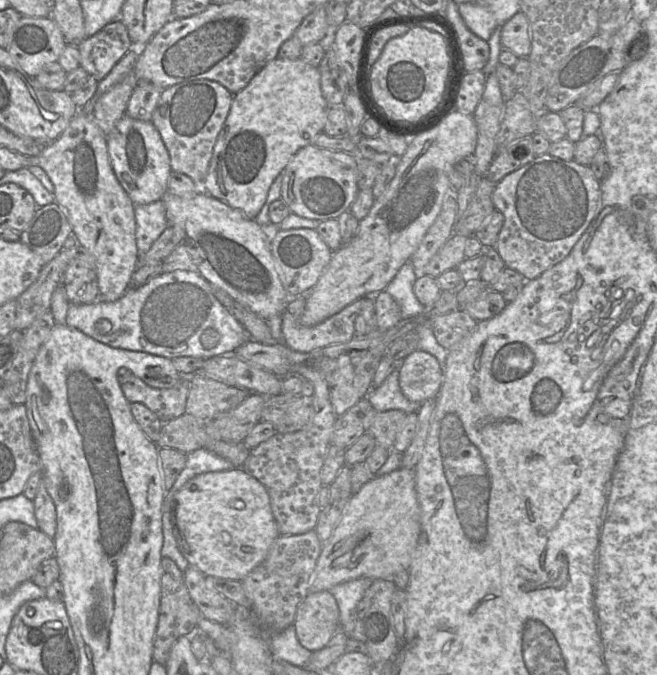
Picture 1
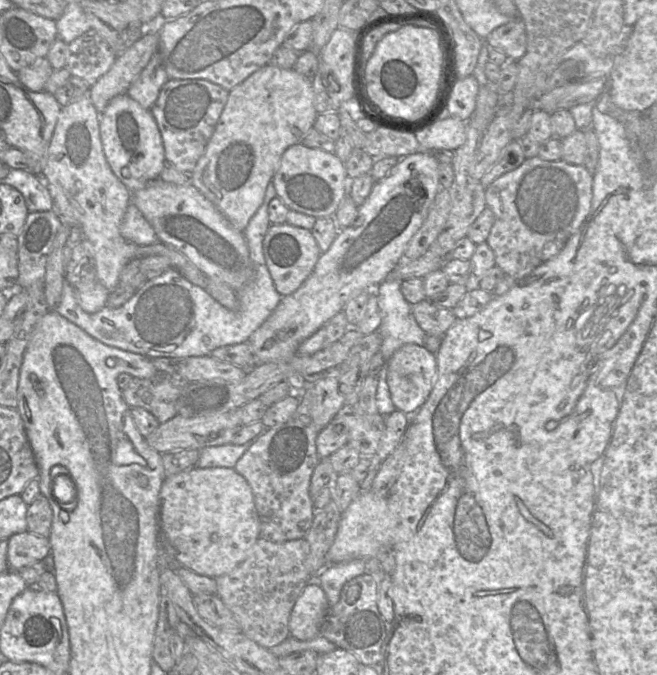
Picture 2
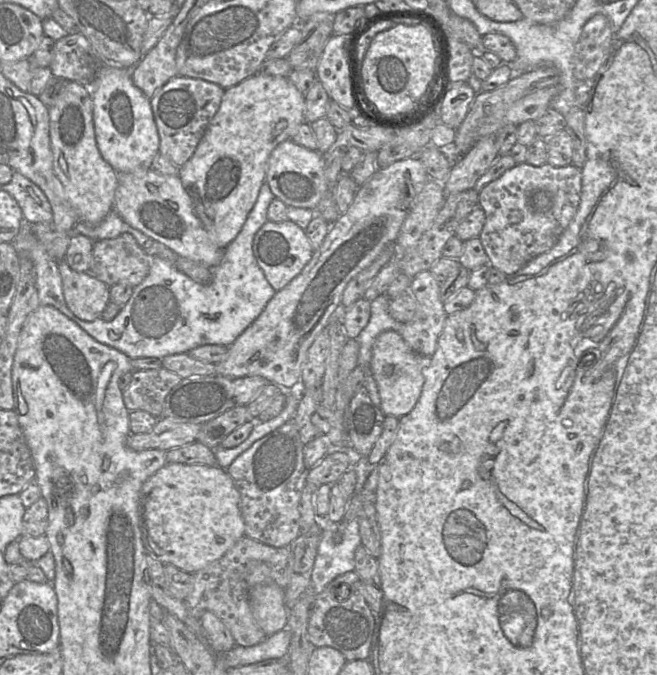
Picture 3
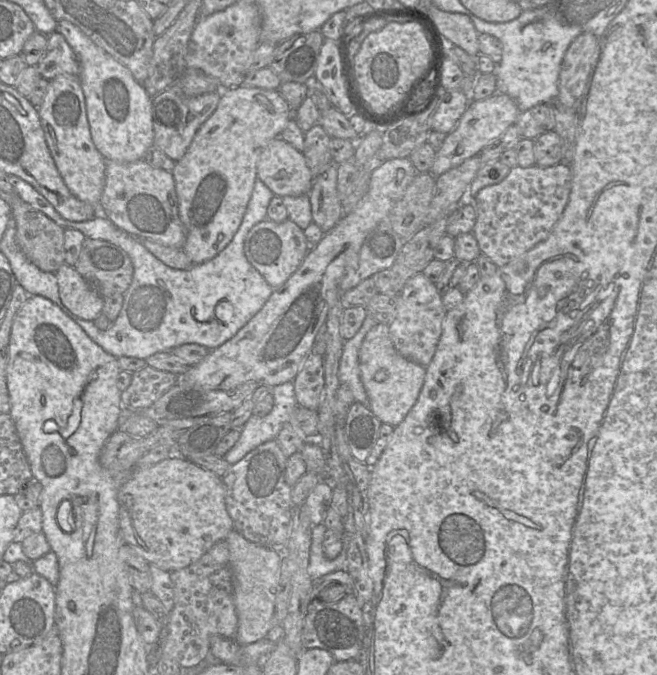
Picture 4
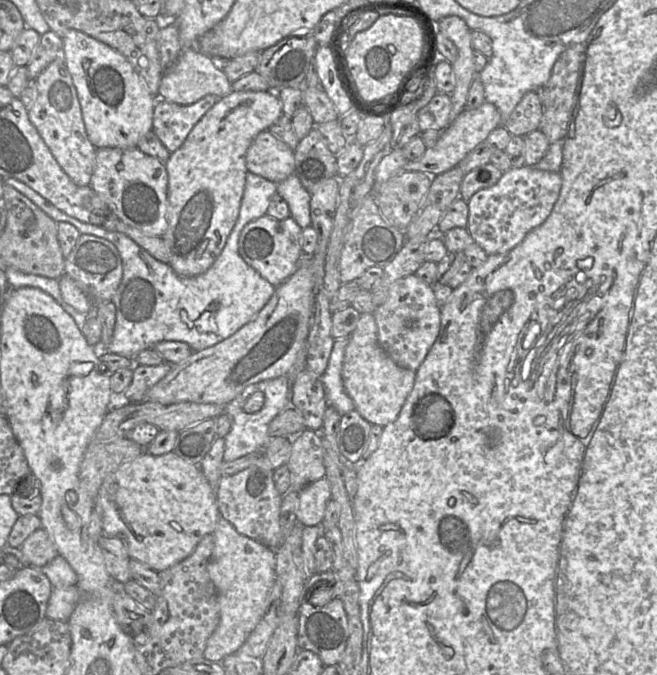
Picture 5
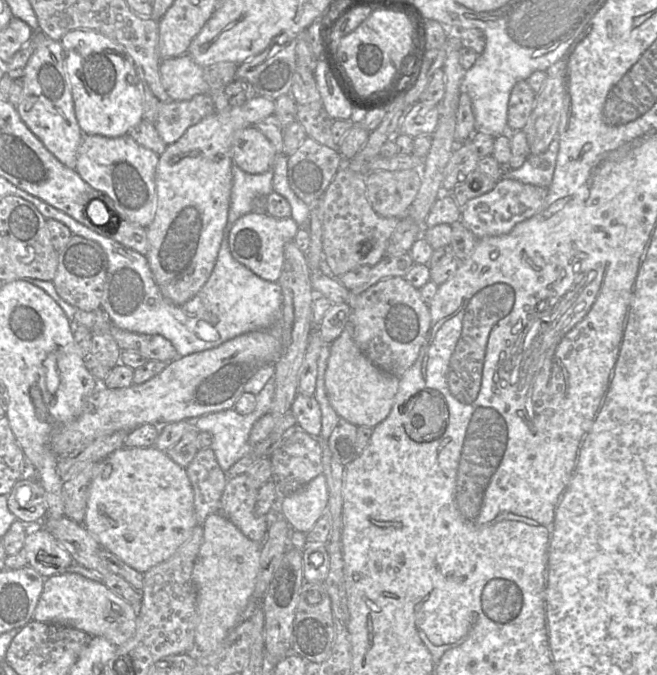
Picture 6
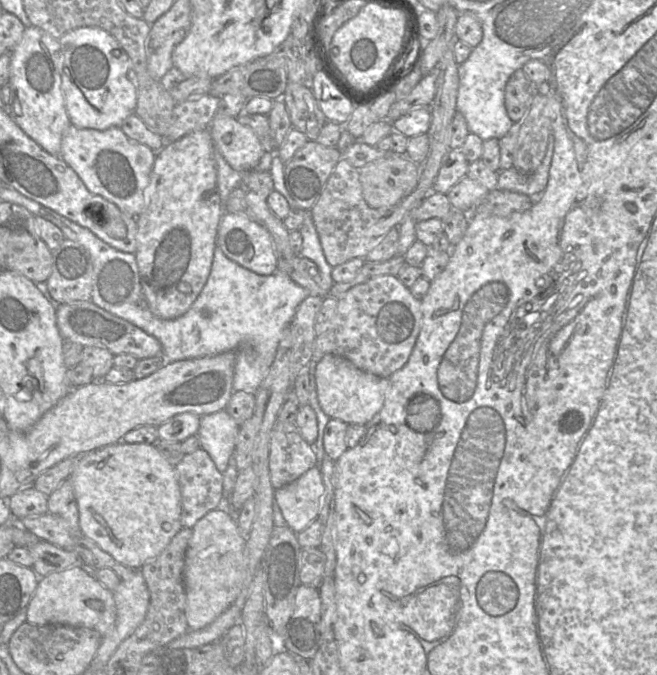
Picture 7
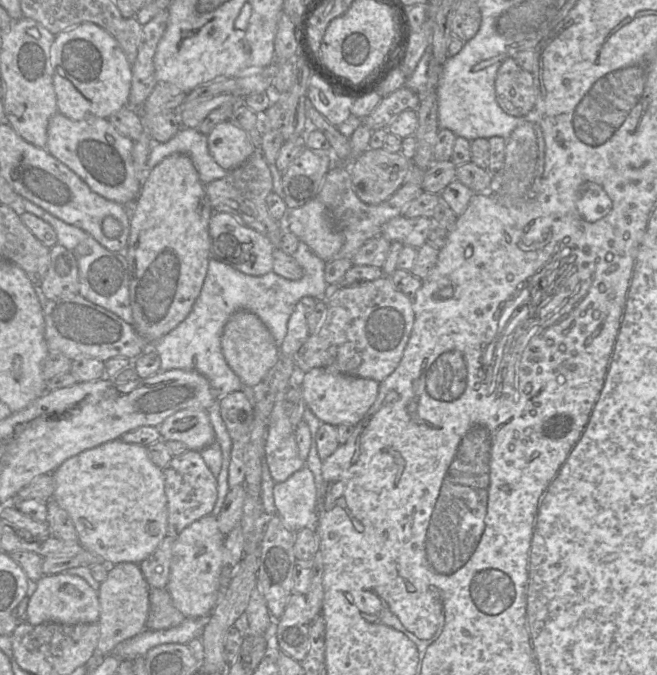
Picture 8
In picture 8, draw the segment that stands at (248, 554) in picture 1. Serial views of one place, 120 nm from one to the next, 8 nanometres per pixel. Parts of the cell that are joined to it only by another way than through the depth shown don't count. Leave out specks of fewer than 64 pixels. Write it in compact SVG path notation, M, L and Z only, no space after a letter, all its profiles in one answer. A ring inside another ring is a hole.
M116 439L87 449L64 461L52 472L55 480L54 499L72 518L80 544L101 556L107 565L140 564L167 536L168 506L165 476L148 455L145 446Z

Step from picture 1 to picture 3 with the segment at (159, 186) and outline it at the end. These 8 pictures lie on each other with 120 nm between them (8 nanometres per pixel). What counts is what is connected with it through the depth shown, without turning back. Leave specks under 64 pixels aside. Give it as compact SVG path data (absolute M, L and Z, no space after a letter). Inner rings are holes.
M102 65L90 92L95 139L103 159L118 174L151 169L153 159L159 154L159 134L150 99L133 84L130 70Z

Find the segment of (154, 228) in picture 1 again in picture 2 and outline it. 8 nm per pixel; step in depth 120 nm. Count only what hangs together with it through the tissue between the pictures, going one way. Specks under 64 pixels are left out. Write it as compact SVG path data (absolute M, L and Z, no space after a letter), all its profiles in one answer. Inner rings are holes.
M130 203L120 225L121 235L139 246L147 246L158 241L155 230L145 219L135 204Z

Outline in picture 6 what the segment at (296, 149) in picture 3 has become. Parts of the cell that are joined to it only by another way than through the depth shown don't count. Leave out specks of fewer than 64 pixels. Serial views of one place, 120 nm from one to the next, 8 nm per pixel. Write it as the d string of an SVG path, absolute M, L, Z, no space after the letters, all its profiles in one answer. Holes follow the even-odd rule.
M255 125L234 134L231 146L233 163L249 174L262 174L273 169L276 150Z

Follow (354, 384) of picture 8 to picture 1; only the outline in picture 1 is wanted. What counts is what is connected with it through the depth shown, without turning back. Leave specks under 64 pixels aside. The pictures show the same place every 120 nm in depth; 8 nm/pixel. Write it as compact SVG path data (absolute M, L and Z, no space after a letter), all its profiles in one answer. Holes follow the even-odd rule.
M415 350L399 364L399 385L410 401L435 400L443 384L443 368L431 354Z

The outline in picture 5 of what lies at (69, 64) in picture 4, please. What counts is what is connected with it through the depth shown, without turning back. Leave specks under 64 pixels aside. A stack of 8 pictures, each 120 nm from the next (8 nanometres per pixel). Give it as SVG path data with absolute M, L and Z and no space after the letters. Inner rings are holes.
M49 30L40 36L26 66L29 79L37 78L55 60L65 61L63 39L54 31Z

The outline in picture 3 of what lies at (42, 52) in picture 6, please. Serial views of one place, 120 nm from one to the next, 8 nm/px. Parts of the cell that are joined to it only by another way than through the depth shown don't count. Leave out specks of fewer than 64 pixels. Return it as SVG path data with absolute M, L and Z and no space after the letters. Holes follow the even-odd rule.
M69 81L48 108L50 148L53 170L60 181L79 221L95 225L113 210L119 174L107 163L98 150L93 122L90 88Z

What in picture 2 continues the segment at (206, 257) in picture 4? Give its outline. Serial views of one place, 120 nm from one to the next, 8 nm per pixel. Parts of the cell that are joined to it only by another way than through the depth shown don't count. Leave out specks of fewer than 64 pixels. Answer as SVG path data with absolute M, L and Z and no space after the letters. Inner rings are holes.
M265 65L229 91L205 152L190 174L191 184L208 198L237 230L243 232L261 207L268 184L277 172L281 157L290 146L301 143L317 118L312 80L294 69Z

